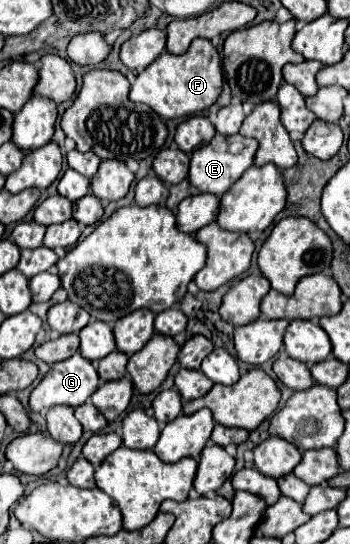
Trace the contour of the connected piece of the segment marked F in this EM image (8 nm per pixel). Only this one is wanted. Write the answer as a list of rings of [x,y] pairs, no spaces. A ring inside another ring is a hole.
[[[195,38],[189,50],[181,56],[163,52],[151,66],[137,74],[137,80],[131,86],[129,100],[141,102],[153,108],[161,118],[183,118],[207,110],[219,96],[223,86],[221,74],[221,56],[213,44],[205,38]]]

